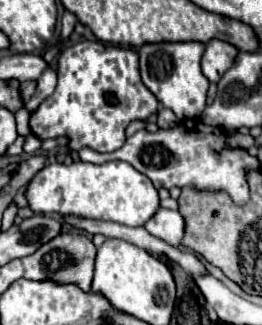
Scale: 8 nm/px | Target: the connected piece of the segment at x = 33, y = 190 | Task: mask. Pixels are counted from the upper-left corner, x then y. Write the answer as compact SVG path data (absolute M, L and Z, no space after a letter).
M73 162L71 166L49 164L33 176L27 188L27 200L39 214L61 212L83 218L111 220L125 226L143 226L161 208L159 192L151 180L127 162L105 162L101 166L85 162Z

